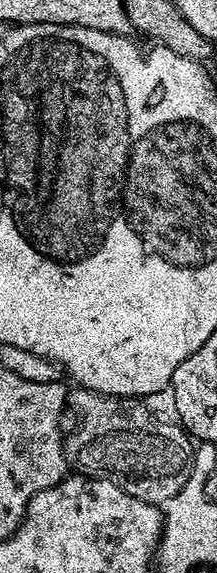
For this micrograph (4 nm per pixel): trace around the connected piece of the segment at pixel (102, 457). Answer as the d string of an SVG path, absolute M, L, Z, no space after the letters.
M81 388L71 389L66 395L66 405L69 413L74 413L74 423L70 426L70 434L68 430L64 438L66 456L71 467L79 466L79 468L82 469L79 471L85 472L90 476L105 476L117 482L118 487L124 492L128 492L132 496L136 496L145 502L153 502L155 504L165 504L169 502L171 498L178 495L180 488L184 488L184 484L193 470L195 443L192 441L191 435L187 434L181 425L175 424L173 421L164 418L158 418L141 401L132 398L115 398L108 394L98 394L94 390L84 390Z

